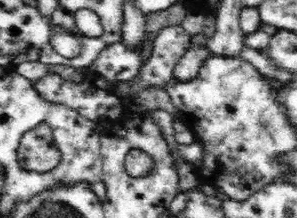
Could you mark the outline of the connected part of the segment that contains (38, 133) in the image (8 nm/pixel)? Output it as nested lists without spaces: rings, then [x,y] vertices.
[[[47,122],[23,133],[18,148],[18,159],[25,170],[44,173],[60,163],[61,153],[53,142],[52,130]]]

